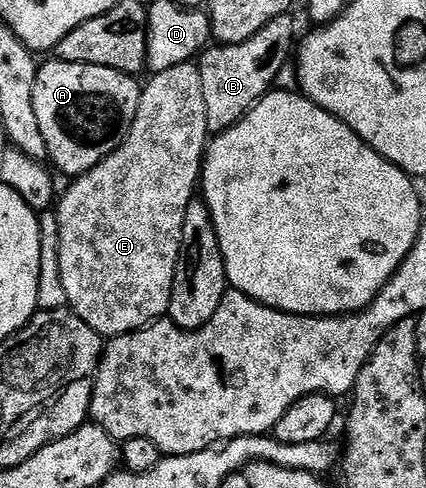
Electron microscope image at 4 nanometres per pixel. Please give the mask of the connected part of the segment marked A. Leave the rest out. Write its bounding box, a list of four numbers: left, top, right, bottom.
[33,58,141,178]

